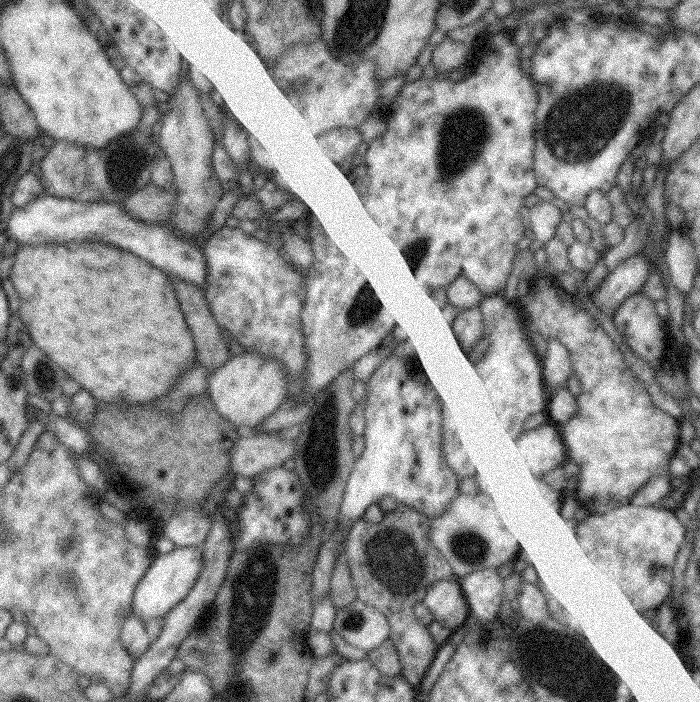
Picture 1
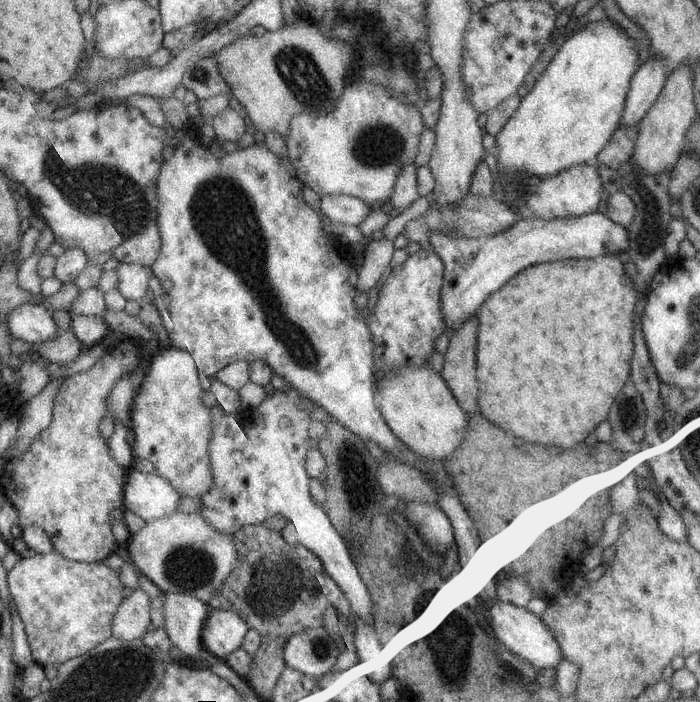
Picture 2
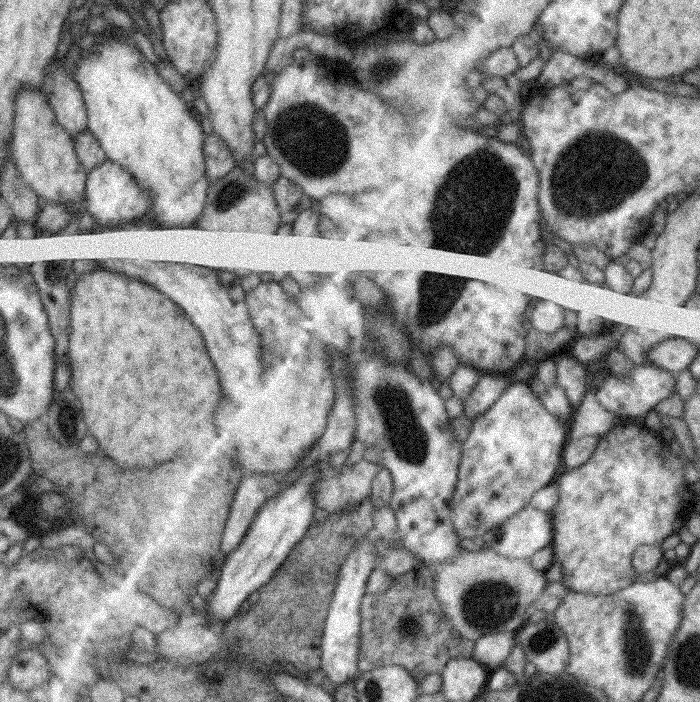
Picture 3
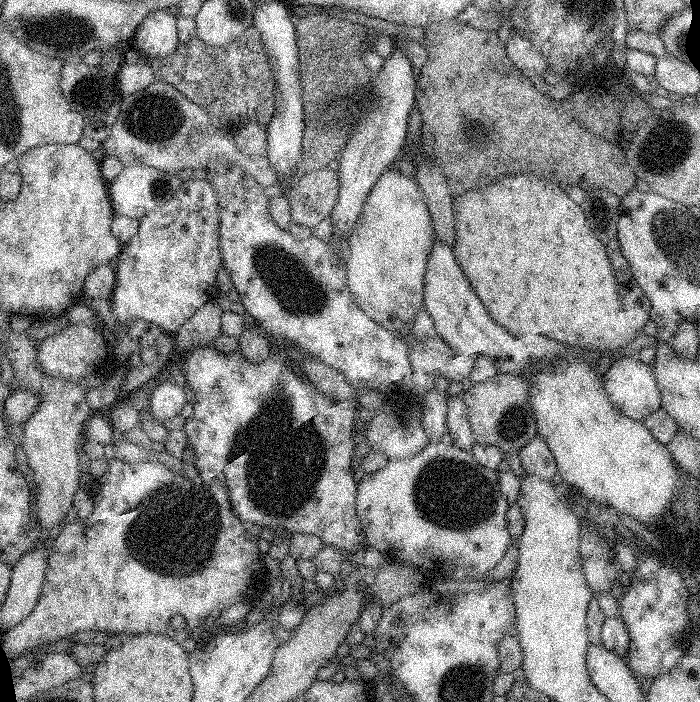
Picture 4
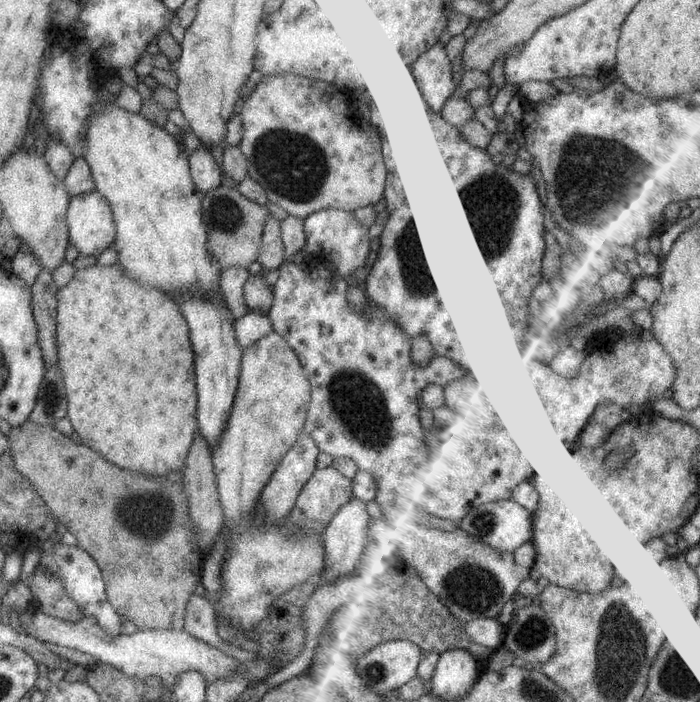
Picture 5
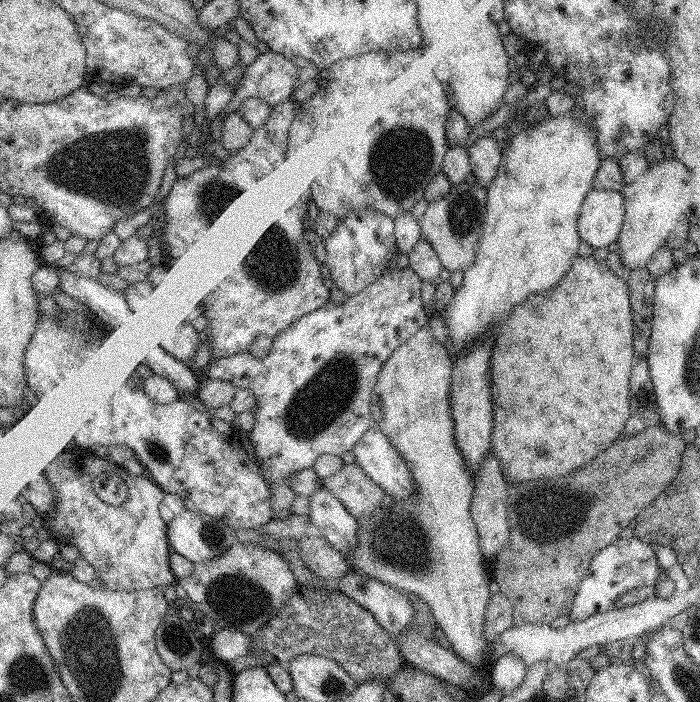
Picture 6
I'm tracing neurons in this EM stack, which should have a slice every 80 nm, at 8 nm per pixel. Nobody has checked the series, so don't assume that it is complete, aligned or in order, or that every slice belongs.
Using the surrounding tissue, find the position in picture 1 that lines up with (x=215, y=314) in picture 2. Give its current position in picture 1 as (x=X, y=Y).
(x=481, y=229)

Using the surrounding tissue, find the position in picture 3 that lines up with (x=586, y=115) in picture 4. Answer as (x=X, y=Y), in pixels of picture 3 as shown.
(x=57, y=510)

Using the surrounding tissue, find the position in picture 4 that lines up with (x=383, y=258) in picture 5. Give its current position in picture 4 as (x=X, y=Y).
(x=338, y=431)

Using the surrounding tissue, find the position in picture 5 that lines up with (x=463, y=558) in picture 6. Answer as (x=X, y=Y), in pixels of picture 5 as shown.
(x=231, y=563)

